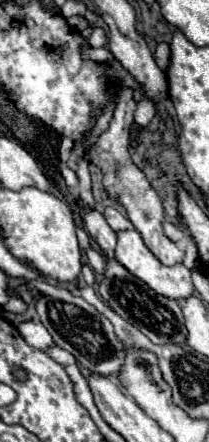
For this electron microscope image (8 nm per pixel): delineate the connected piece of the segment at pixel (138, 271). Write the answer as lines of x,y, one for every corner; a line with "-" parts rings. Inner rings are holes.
125,229
125,231
117,231
117,247
115,247
115,259
137,279
141,279
143,283
147,283
155,293
169,297
169,299
183,299
187,297
187,293
193,293
193,283
191,283
191,271
185,265
173,265
173,267
165,267
159,263
159,259
145,247
141,235
135,229

